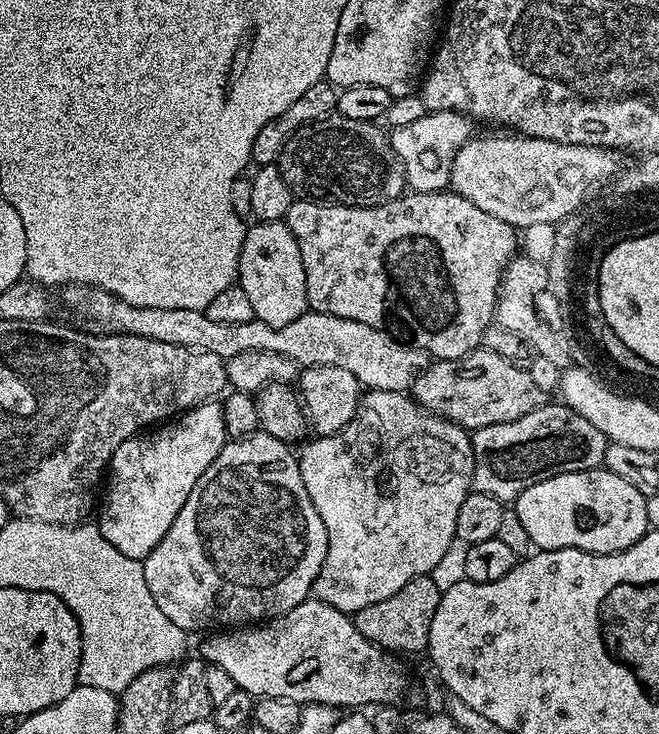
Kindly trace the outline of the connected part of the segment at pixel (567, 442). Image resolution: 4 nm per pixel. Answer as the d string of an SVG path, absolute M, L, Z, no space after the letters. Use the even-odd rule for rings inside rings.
M545 402L541 408L530 410L528 414L522 414L520 418L477 428L471 433L472 476L470 484L475 491L501 498L515 498L522 490L546 478L554 478L558 474L571 472L587 472L597 467L604 449L610 443L608 437L603 436L590 422L586 422L586 418L582 418L582 414L578 414L567 404L555 403Z

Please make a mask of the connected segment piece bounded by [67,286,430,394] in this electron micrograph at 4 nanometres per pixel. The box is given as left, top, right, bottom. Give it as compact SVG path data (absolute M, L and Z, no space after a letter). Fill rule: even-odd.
M72 286L67 292L69 306L88 323L87 331L94 336L141 336L154 342L170 342L170 346L196 348L219 358L230 358L246 350L277 352L301 366L317 364L350 370L356 381L368 390L407 393L418 373L430 363L429 353L422 348L403 339L395 340L379 328L325 312L309 310L286 326L272 328L255 318L250 322L213 322L201 310L134 306L106 290L91 286Z

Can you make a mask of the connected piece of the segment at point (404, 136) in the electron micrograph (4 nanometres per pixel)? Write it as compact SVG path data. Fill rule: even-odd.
M428 112L418 122L410 122L410 126L391 129L392 148L412 192L439 192L449 185L450 161L469 135L467 123L463 112Z

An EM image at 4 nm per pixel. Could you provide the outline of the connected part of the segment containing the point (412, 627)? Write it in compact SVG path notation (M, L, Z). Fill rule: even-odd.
M431 575L415 576L398 594L390 594L390 598L382 598L382 602L370 602L370 606L362 606L352 616L352 624L372 644L377 644L389 654L400 652L421 652L428 646L428 631L438 606L442 589L434 586Z

